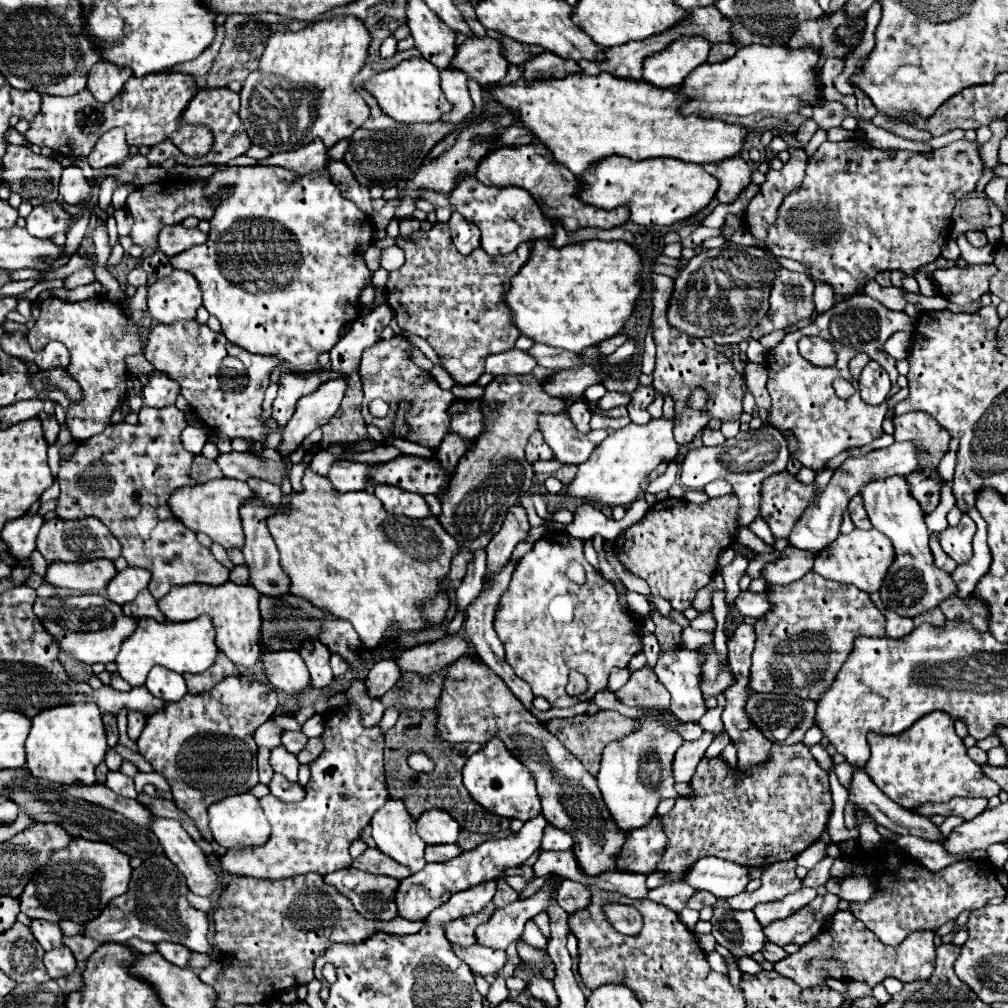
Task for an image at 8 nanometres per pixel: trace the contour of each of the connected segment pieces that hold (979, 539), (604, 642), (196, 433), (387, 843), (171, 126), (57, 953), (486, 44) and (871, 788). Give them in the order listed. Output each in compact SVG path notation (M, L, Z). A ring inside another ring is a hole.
M971 508L967 512L967 516L971 516L977 524L977 532L973 538L973 558L963 564L957 566L953 572L953 582L957 584L957 596L959 598L969 598L973 596L973 588L977 586L977 582L981 580L983 574L987 574L989 564L991 564L991 552L987 546L987 526L985 520L979 516L977 508Z
M547 530L535 542L533 550L527 552L517 562L513 580L501 596L499 610L495 616L495 628L497 628L499 640L505 646L507 662L511 664L515 674L531 686L535 696L543 696L555 708L569 708L579 702L585 702L587 698L593 698L599 690L603 690L607 686L611 668L615 668L615 666L627 668L629 660L637 652L641 652L641 642L637 636L639 622L629 620L629 616L625 612L621 612L621 608L617 604L615 588L585 560L583 544L583 540L569 536L565 530ZM569 562L579 562L585 568L585 576L587 576L585 584L575 584L567 578ZM571 670L577 670L587 676L589 690L585 692L585 696L569 696L565 692Z
M187 426L181 434L183 446L193 452L193 454L201 454L203 444L207 442L207 430L203 426Z
M389 798L371 818L373 840L377 848L411 868L411 872L419 872L427 862L423 858L425 842L415 832L415 820L409 816L403 800Z
M159 72L159 74L149 74L141 80L131 76L127 80L127 86L121 90L121 94L117 94L107 104L95 102L93 96L89 96L91 92L87 90L81 90L69 98L43 96L41 112L31 122L25 138L27 142L37 146L49 146L51 150L63 156L81 158L93 150L99 136L119 126L127 132L127 144L131 146L133 144L153 146L163 142L165 138L171 138L179 146L179 150L183 150L189 156L207 154L213 144L211 132L203 126L179 126L179 116L187 106L187 102L191 100L191 96L195 94L195 90L197 90L197 82L191 76L181 72Z
M67 946L45 952L43 962L45 962L45 968L47 968L51 978L69 976L77 966L77 962L75 962L75 958L73 958L73 954L71 954L71 950Z
M467 38L459 46L451 64L465 70L481 86L503 80L509 68L509 60L503 52L503 42L495 38Z
M853 768L853 776L849 782L849 802L855 808L869 812L877 824L889 828L891 832L913 834L925 840L943 842L939 828L931 824L929 818L923 818L915 812L905 812L905 808L897 808L893 800L877 790L863 768Z

